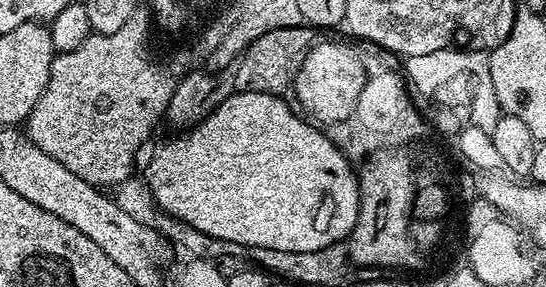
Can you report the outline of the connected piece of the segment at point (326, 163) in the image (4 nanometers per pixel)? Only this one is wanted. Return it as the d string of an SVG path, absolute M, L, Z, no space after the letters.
M236 90L232 91L231 94L232 96L225 97L219 105L216 103L213 110L203 120L195 124L183 144L177 148L167 148L160 156L152 158L151 165L147 168L147 184L151 187L152 198L165 211L171 213L169 215L174 219L183 220L189 226L209 234L212 240L242 244L247 250L253 247L269 247L270 250L315 252L342 245L354 230L359 214L359 178L356 169L351 169L352 161L346 151L336 144L326 131L320 130L314 123L304 119L294 107L291 109L283 101L285 99L282 95Z

